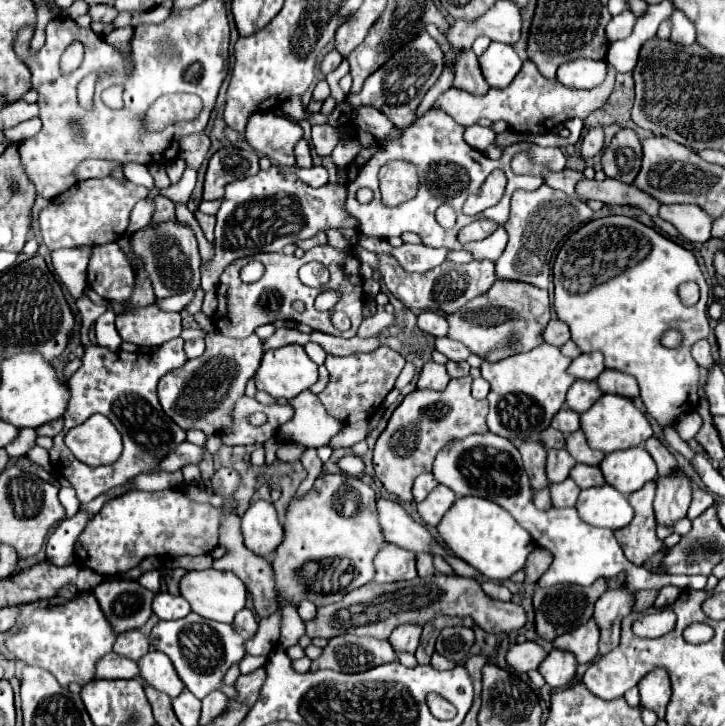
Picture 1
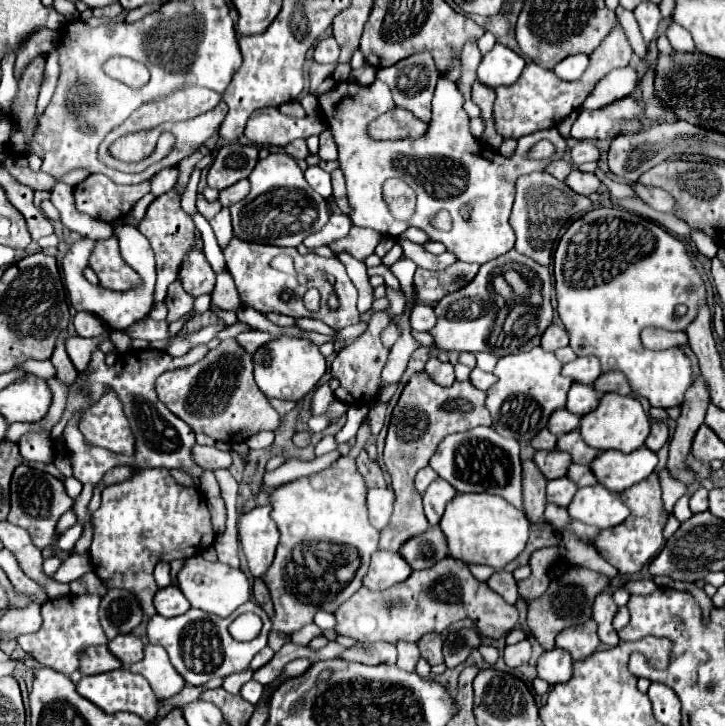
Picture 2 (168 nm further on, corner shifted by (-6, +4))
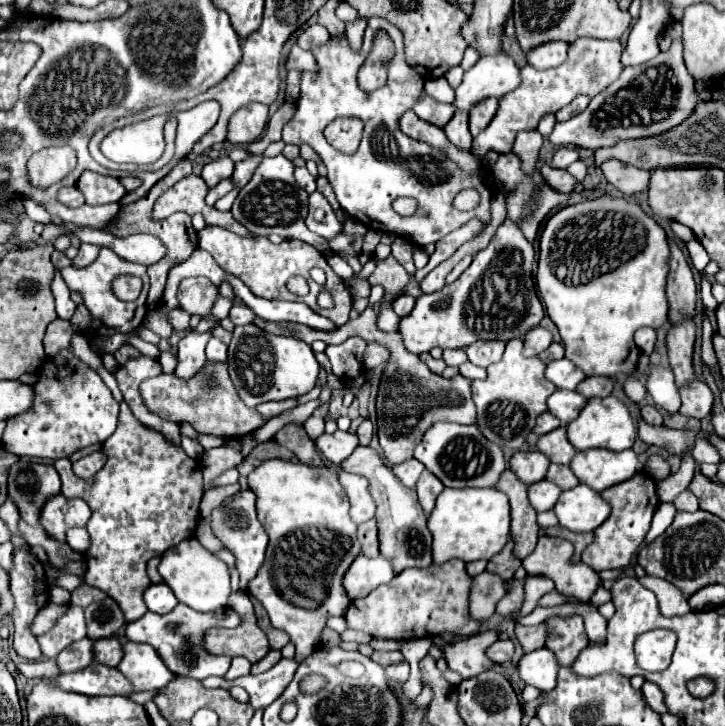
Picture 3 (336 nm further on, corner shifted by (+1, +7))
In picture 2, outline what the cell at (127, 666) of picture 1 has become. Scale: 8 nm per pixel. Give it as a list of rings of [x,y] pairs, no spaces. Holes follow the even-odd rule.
[[[95,646],[95,648],[87,648],[87,652],[83,652],[83,660],[79,660],[79,672],[81,674],[103,674],[103,672],[111,672],[121,668],[119,660],[107,652],[105,646]]]

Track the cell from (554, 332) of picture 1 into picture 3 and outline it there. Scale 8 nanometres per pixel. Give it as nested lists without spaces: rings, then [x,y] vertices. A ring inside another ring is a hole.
[[[536,327],[532,331],[526,333],[524,337],[524,355],[540,355],[544,349],[548,349],[548,345],[552,343],[552,333],[544,327]]]

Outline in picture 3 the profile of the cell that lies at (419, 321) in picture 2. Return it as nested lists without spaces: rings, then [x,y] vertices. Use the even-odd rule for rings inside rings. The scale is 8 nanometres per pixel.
[[[400,295],[400,299],[398,301],[394,301],[394,313],[398,315],[398,317],[408,317],[410,313],[412,313],[412,309],[414,309],[414,305],[416,305],[416,299],[414,297],[410,297],[410,295]]]

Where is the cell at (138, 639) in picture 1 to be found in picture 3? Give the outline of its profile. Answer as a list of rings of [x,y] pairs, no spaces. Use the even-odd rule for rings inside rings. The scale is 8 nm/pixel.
[[[116,637],[98,639],[98,641],[94,641],[94,657],[98,663],[104,663],[108,667],[116,667],[124,657],[122,643]]]

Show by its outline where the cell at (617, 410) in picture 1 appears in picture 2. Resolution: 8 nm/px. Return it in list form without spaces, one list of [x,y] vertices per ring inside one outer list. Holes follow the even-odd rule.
[[[615,392],[603,394],[599,406],[593,412],[585,414],[579,422],[579,432],[585,440],[585,444],[589,444],[591,448],[597,448],[597,450],[613,448],[613,450],[619,450],[625,454],[641,448],[645,438],[649,436],[649,430],[651,430],[651,418],[643,410],[641,402],[633,396],[621,396]]]

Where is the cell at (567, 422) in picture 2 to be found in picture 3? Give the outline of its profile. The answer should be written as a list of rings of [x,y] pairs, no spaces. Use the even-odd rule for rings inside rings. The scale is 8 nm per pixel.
[[[544,411],[544,413],[536,419],[536,429],[534,429],[534,433],[540,437],[540,435],[546,435],[546,433],[558,429],[558,427],[562,427],[562,421],[560,421],[558,417],[554,417],[550,411]]]

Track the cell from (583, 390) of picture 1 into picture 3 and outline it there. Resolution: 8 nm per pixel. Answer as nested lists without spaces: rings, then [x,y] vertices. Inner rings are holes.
[[[556,389],[550,399],[548,399],[548,411],[556,413],[556,417],[560,417],[560,421],[564,421],[564,425],[568,421],[574,421],[580,413],[580,409],[584,409],[586,405],[586,397],[582,397],[578,391],[568,391],[568,389]]]

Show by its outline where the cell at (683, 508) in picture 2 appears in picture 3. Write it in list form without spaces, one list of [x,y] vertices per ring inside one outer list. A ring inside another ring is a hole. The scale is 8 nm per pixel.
[[[684,455],[682,467],[680,467],[674,475],[666,477],[666,481],[660,481],[660,483],[658,483],[658,497],[660,497],[660,501],[674,503],[674,499],[676,499],[682,491],[688,489],[692,477],[694,477],[694,459],[692,459],[690,455]]]

